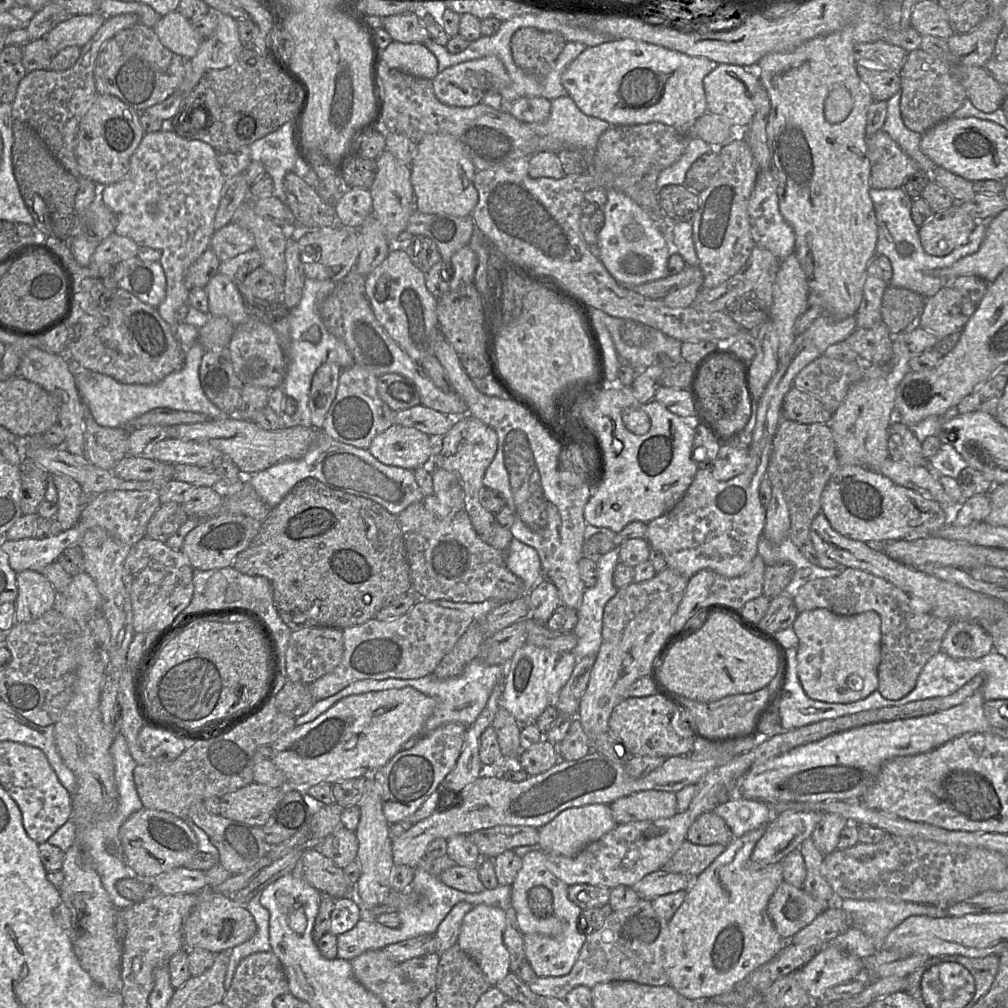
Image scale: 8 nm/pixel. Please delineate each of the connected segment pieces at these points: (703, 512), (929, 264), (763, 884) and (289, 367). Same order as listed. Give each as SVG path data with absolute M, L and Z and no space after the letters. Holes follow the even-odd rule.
M825 312L821 313L806 331L796 337L790 348L789 362L778 365L775 374L758 401L756 423L749 451L750 463L745 471L729 481L722 482L713 477L711 468L698 469L691 485L680 501L669 512L647 523L646 540L650 547L663 554L667 567L687 579L703 569L709 569L725 577L733 578L744 574L750 568L752 560L758 554L758 541L763 535L766 522L765 508L759 499L759 486L766 477L772 453L772 441L782 421L784 398L793 387L795 377L803 368L823 356L825 350L831 345L843 343L856 328L856 316L838 319Z
M871 187L869 196L873 203L877 221L876 255L886 256L893 269L893 276L888 285L907 288L925 298L932 297L943 286L947 285L941 278L933 275L933 271L950 267L963 257L975 253L985 238L988 223L992 220L977 220L977 224L966 244L945 256L931 256L924 251L921 245L919 227L911 217L913 199L907 195L903 187L894 189L875 189Z
M766 825L734 838L726 849L696 878L689 880L689 889L682 905L668 920L669 934L664 943L664 969L669 986L688 1000L711 998L729 991L755 969L769 962L783 949L782 938L768 914L768 903L776 888L784 881L782 863L751 870L746 863L763 836Z
M306 278L298 306L287 314L287 318L273 326L286 360L286 374L281 387L287 396L297 402L297 410L292 416L292 421L296 425L312 427L308 402L315 371L326 361L338 363L341 370L351 367L355 363L345 343L327 330L320 316L319 305L336 289L337 285L334 282ZM312 326L318 326L321 333L317 344L306 339Z

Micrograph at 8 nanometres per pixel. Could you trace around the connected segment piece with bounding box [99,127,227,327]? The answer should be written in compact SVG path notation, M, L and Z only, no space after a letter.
M166 127L157 132L145 133L131 157L126 176L115 184L99 189L102 200L116 217L116 234L132 239L139 246L160 251L159 263L166 275L166 297L157 309L165 322L172 327L176 325L176 311L188 304L189 290L184 284L184 275L188 268L210 248L215 233L214 219L227 181L220 171L217 156L218 153L209 144L186 140Z

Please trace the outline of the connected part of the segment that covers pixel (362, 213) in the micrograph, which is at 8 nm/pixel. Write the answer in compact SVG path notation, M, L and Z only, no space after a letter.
M350 188L341 196L334 209L342 225L359 229L373 211L371 192L369 189Z

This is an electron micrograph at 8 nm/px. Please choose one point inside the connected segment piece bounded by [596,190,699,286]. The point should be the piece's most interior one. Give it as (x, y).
(633, 249)

